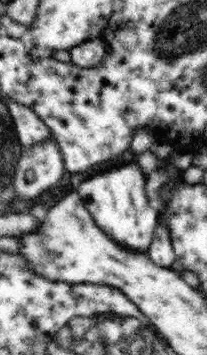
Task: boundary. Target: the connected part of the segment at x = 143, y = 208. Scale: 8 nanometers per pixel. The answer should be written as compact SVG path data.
M127 157L126 161L121 161L121 165L113 165L111 169L101 169L101 173L81 177L81 181L79 194L101 231L121 247L147 252L158 224L158 210L147 197L146 176L137 161Z

